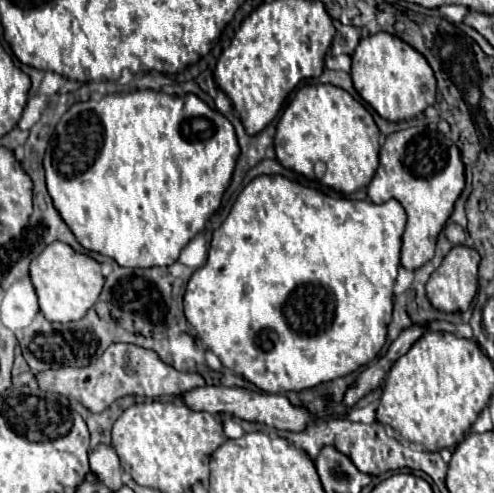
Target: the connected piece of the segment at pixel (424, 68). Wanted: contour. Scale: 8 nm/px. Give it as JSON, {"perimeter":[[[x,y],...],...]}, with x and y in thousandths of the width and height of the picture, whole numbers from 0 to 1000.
{"perimeter":[[[765,65],[729,81],[713,110],[713,162],[733,203],[789,247],[818,247],[850,235],[879,211],[883,195],[883,158],[862,118],[785,65]]]}

